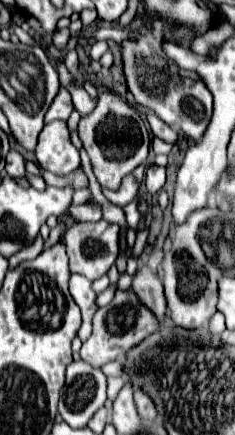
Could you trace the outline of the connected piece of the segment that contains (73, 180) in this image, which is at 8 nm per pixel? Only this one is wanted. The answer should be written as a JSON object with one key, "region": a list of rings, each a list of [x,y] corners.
{"region":[[[78,166],[74,172],[70,172],[68,176],[54,176],[52,172],[42,172],[42,178],[46,180],[48,186],[70,186],[72,190],[80,190],[80,188],[88,188],[88,176],[84,172],[82,166]]]}

